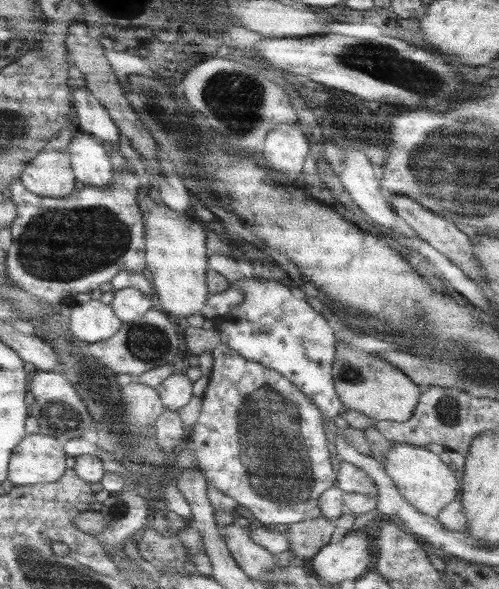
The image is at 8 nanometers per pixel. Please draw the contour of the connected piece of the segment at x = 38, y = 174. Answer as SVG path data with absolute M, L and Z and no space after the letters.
M46 147L26 163L19 181L38 196L64 198L74 190L76 178L66 150Z

